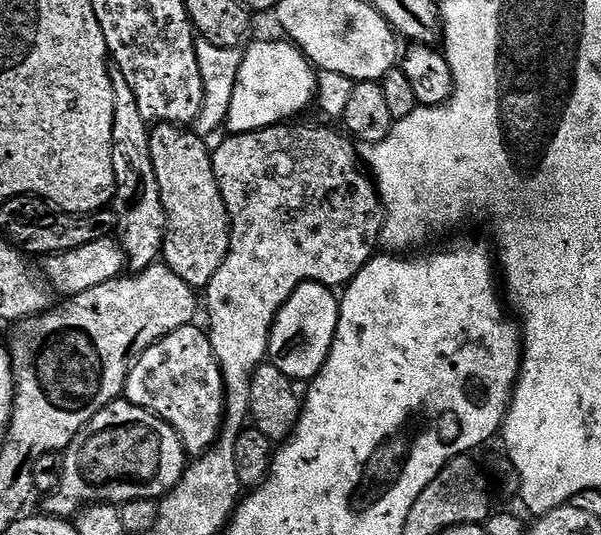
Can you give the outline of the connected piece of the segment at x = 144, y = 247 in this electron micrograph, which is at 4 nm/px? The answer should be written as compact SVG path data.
M117 66L111 67L113 85L113 173L115 174L115 197L113 210L117 216L117 242L123 248L126 266L132 272L144 271L160 258L164 228L161 226L163 203L159 199L159 186L151 156L151 133L141 109L137 109L137 97L125 81L125 73Z

